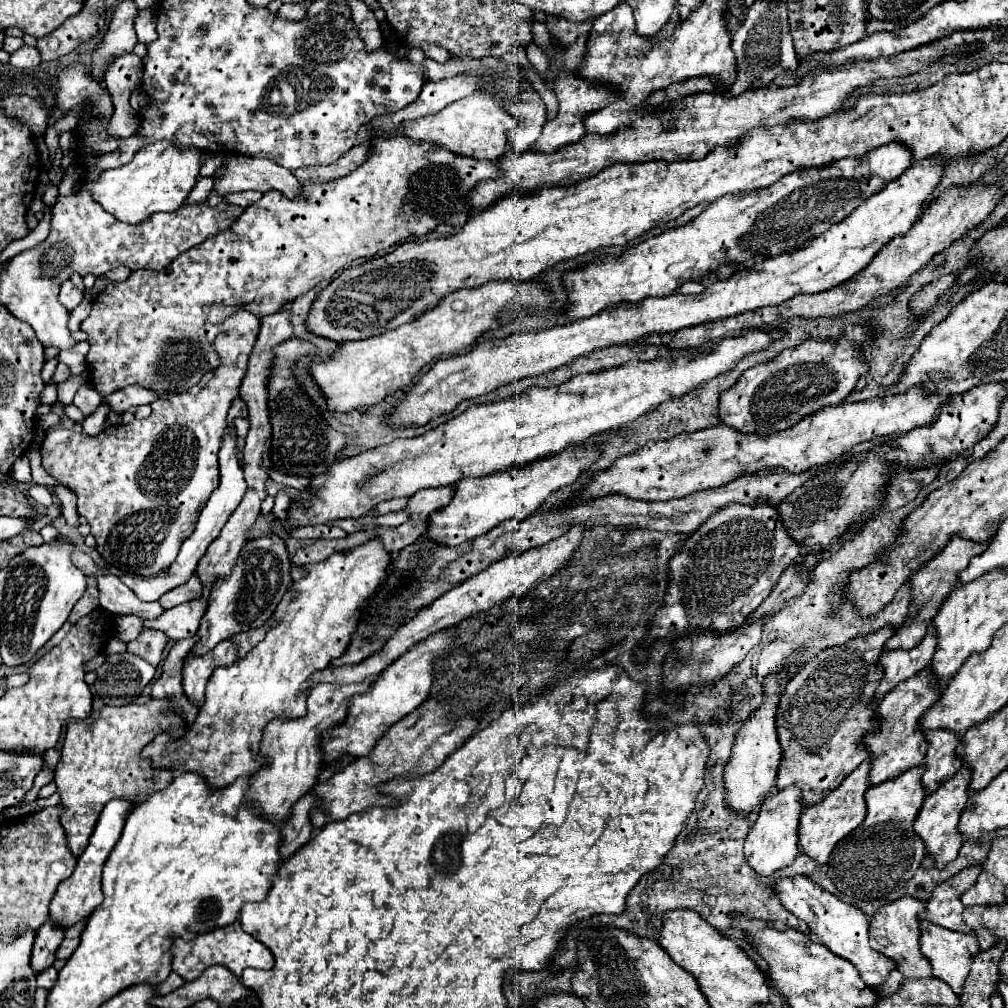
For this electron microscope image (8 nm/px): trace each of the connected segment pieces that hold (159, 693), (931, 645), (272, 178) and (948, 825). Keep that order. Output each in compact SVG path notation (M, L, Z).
M195 633L187 639L175 641L175 645L171 647L171 651L163 663L161 677L151 687L151 697L171 699L187 723L193 723L199 709L197 709L197 705L193 705L189 701L189 697L183 691L183 683L181 683L183 681L183 661L185 661L185 655L193 649L197 639L199 639L199 635Z
M929 631L923 641L919 645L915 645L909 651L889 651L881 657L881 665L883 665L883 681L879 685L873 698L872 706L878 706L887 694L889 689L893 689L897 683L917 675L919 671L923 671L929 663L931 663L931 655L935 649L935 633Z
M229 157L225 161L225 173L215 183L219 195L237 193L237 191L279 191L289 199L303 197L303 183L285 167L275 165L269 159L255 157Z
M963 767L959 773L955 773L953 779L941 783L935 793L925 797L925 803L923 803L919 815L917 815L915 823L913 823L915 833L923 839L925 849L933 857L937 869L943 869L945 863L951 863L957 857L959 849L961 849L963 837L957 831L957 823L959 823L959 815L961 815L961 811L963 811L963 807L967 803L967 797L969 797L967 787L969 787L969 769Z

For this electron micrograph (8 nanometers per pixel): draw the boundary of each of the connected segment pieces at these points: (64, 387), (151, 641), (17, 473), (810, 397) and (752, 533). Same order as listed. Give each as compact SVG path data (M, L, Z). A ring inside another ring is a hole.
M80 376L70 377L57 385L57 400L64 405L72 404L77 389L85 383Z
M143 629L139 639L127 643L127 651L141 657L141 659L145 659L153 667L157 667L157 663L161 661L161 653L163 653L165 643L167 643L167 635L163 631Z
M21 455L15 463L13 463L13 469L11 469L11 475L21 481L21 483L29 483L31 481L31 469L29 469L29 459L25 455Z
M847 325L845 333L837 341L809 339L795 349L785 349L765 365L747 369L733 389L721 393L721 421L741 433L771 435L793 427L801 417L823 407L839 405L853 391L857 379L867 371L859 345L869 341L871 333L867 327Z
M733 503L719 509L671 559L665 605L653 617L645 645L653 643L655 637L701 629L725 633L745 625L747 615L763 603L779 575L799 557L799 551L801 547L785 533L775 507Z

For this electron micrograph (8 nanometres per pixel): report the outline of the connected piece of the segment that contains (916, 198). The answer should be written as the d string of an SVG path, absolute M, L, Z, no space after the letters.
M915 161L911 169L907 169L897 181L885 185L881 193L869 197L869 201L861 203L849 217L845 217L845 221L833 225L809 245L793 253L765 259L761 263L755 263L753 267L737 269L729 279L709 283L707 289L699 295L673 293L667 297L647 297L637 305L617 305L613 309L605 309L593 317L577 319L563 327L485 341L465 355L437 361L431 371L423 375L419 383L407 393L407 397L395 407L393 423L401 427L425 425L441 413L453 411L463 399L485 395L501 385L513 383L523 377L535 377L547 371L555 371L571 363L573 359L589 355L597 349L627 345L649 335L673 335L679 329L695 327L705 321L727 319L765 305L777 305L801 293L809 295L833 289L835 285L841 285L843 281L865 269L865 265L869 265L869 261L877 255L877 249L881 249L889 239L913 227L913 223L921 217L923 201L939 185L941 175L941 161Z

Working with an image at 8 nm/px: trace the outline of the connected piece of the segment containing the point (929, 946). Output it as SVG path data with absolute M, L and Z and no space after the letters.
M921 921L921 951L933 965L933 975L945 981L955 995L961 995L961 985L969 975L973 953L981 951L975 935L949 931L945 927Z

